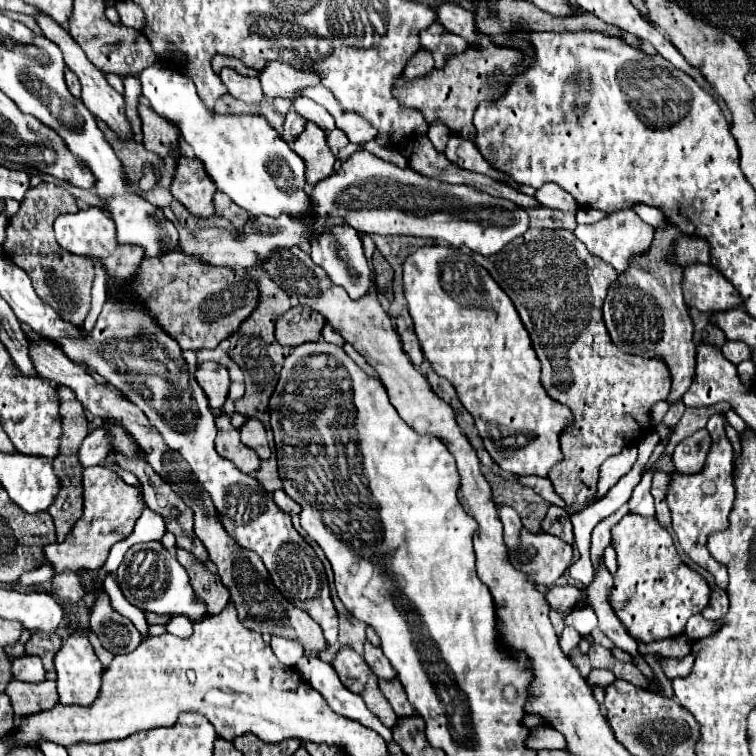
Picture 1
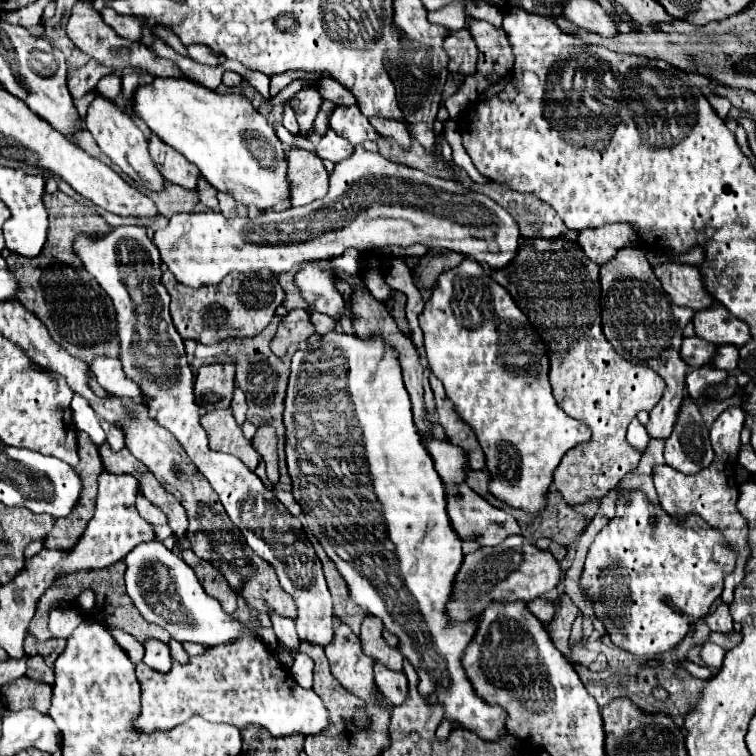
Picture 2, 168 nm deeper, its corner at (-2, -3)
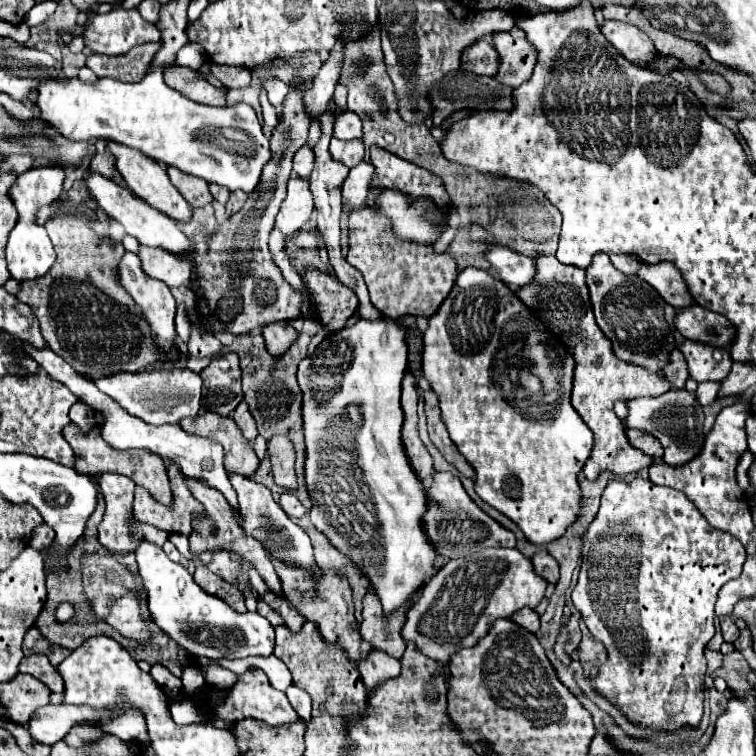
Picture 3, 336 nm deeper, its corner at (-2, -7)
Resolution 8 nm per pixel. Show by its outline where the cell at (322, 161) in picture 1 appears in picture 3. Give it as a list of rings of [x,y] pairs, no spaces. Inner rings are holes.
[[[292,175],[288,181],[288,195],[276,217],[276,227],[284,233],[284,237],[288,237],[310,219],[312,211],[314,203],[308,189],[308,181]]]

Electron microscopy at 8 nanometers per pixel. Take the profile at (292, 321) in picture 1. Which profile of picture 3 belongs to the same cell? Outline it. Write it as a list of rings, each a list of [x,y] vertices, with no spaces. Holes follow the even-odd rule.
[[[278,321],[278,323],[266,325],[262,329],[262,337],[264,337],[264,345],[270,351],[270,355],[280,357],[294,343],[298,333],[296,333],[296,329],[288,321]]]

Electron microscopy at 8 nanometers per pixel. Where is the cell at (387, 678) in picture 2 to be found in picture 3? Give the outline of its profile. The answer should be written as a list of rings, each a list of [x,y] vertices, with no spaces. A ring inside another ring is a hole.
[[[372,649],[370,659],[362,659],[362,663],[358,663],[358,671],[362,683],[366,683],[366,689],[374,689],[386,679],[400,673],[400,661],[386,655],[384,651]]]

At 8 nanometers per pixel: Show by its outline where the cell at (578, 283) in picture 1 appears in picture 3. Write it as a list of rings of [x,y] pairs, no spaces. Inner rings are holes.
[[[538,257],[536,265],[538,265],[538,273],[536,273],[538,279],[534,283],[542,285],[540,297],[538,297],[540,303],[532,305],[532,299],[526,299],[526,289],[520,289],[516,295],[526,303],[526,307],[530,307],[534,315],[538,315],[552,329],[552,333],[568,347],[568,351],[576,359],[572,405],[582,417],[582,421],[594,433],[594,449],[582,473],[594,481],[604,469],[614,471],[616,475],[630,475],[644,467],[650,467],[654,459],[630,445],[630,441],[626,439],[626,431],[612,407],[618,399],[630,401],[634,397],[662,395],[670,389],[670,383],[664,381],[658,373],[650,373],[642,367],[620,361],[614,355],[612,343],[596,327],[590,299],[588,299],[586,281],[584,281],[584,269],[562,265],[556,257]],[[582,299],[584,299],[584,305],[582,305]]]

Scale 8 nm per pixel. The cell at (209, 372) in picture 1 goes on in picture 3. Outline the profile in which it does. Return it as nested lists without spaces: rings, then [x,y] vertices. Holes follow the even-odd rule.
[[[226,353],[214,357],[206,369],[200,373],[202,385],[202,403],[208,405],[208,411],[218,415],[230,415],[238,403],[244,399],[240,385],[240,363],[236,353]]]

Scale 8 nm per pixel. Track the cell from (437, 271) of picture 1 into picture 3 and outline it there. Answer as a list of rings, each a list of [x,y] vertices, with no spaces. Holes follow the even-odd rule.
[[[464,269],[438,313],[428,319],[428,331],[424,333],[422,373],[440,401],[442,421],[450,439],[476,471],[474,491],[478,497],[514,521],[530,543],[544,545],[562,537],[580,515],[582,493],[578,487],[578,473],[592,451],[592,431],[570,401],[574,371],[558,371],[562,374],[563,395],[560,411],[556,411],[556,417],[552,419],[524,419],[502,399],[502,389],[494,385],[492,377],[496,359],[506,355],[502,351],[512,345],[512,341],[518,341],[518,329],[534,323],[536,321],[532,319],[530,309],[502,281],[490,277],[490,273],[482,269]]]

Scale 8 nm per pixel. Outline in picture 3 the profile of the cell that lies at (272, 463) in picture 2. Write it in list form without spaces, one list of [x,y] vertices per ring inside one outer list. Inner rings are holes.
[[[272,437],[268,441],[268,455],[272,461],[272,471],[274,471],[274,481],[280,487],[298,489],[296,483],[296,471],[294,471],[294,461],[296,461],[296,451],[294,451],[294,443],[290,443],[290,439],[286,437]]]

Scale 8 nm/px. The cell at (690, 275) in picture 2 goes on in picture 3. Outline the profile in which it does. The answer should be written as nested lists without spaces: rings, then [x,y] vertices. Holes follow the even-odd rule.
[[[644,263],[638,269],[638,277],[650,283],[658,291],[658,295],[674,309],[684,309],[694,303],[682,275],[672,263],[656,263],[656,265]]]

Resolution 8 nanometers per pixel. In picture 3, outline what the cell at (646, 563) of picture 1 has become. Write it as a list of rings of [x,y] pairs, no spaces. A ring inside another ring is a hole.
[[[636,477],[632,481],[610,481],[602,493],[602,503],[596,519],[590,523],[588,531],[582,535],[584,547],[582,547],[582,565],[580,565],[580,575],[578,583],[572,591],[572,603],[574,607],[582,613],[582,621],[586,623],[588,631],[600,639],[606,647],[608,659],[598,667],[600,673],[592,681],[592,689],[602,695],[606,701],[610,701],[614,707],[620,709],[620,713],[634,725],[640,727],[650,727],[654,731],[678,731],[682,727],[692,727],[696,729],[702,721],[702,701],[704,701],[704,675],[706,675],[706,657],[704,649],[706,643],[714,637],[714,603],[718,599],[718,591],[722,589],[724,583],[730,579],[740,577],[742,565],[746,561],[746,551],[738,539],[732,535],[726,535],[724,531],[718,531],[706,523],[704,515],[682,495],[682,491],[670,489],[670,487],[660,487],[654,485],[650,479]]]

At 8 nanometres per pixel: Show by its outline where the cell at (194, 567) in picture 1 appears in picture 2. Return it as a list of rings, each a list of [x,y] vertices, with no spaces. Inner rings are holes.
[[[182,549],[182,559],[194,569],[194,573],[196,573],[198,581],[202,583],[204,591],[206,591],[210,597],[218,599],[218,601],[222,603],[222,609],[224,609],[228,615],[232,615],[232,613],[236,611],[236,599],[238,599],[238,597],[236,597],[236,593],[228,587],[224,575],[222,575],[212,563],[196,557],[194,551],[190,551],[190,549]]]

